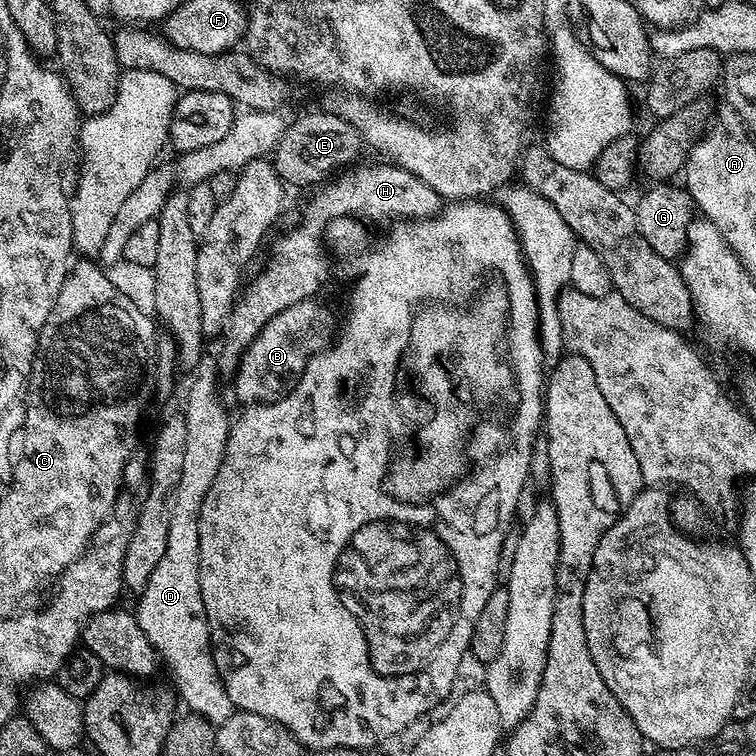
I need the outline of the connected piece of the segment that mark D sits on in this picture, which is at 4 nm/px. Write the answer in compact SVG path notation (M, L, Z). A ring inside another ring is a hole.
M205 354L200 357L195 368L191 369L192 389L188 392L188 401L184 404L182 415L186 422L186 454L182 454L182 478L178 482L174 493L174 499L170 507L170 538L166 546L166 554L154 566L154 574L146 582L146 586L139 593L140 605L134 608L134 615L138 626L146 630L146 638L156 647L156 655L168 667L172 675L170 681L175 695L179 697L189 713L196 713L215 726L226 722L233 714L233 706L230 694L224 689L222 678L216 669L216 663L212 657L212 627L208 625L208 615L202 602L202 590L200 589L200 539L198 538L198 518L200 507L214 482L218 478L218 470L222 466L222 458L226 454L226 442L230 427L230 415L224 409L220 396L216 393L216 372L218 373L218 360L214 355Z

